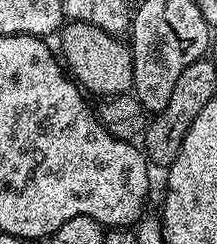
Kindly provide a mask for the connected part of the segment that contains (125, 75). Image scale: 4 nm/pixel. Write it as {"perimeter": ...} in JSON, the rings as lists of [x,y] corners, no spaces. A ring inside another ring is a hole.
{"perimeter":[[[72,20],[66,21],[64,25],[62,25],[59,31],[59,39],[60,38],[60,57],[63,59],[68,73],[72,75],[77,85],[81,87],[82,91],[88,92],[90,95],[92,95],[91,93],[101,94],[100,97],[102,99],[113,98],[116,94],[128,94],[132,91],[135,54],[132,49],[129,51],[129,46],[125,43],[125,40],[122,40],[116,34],[103,32],[103,28],[95,28],[86,22],[74,22]]]}

